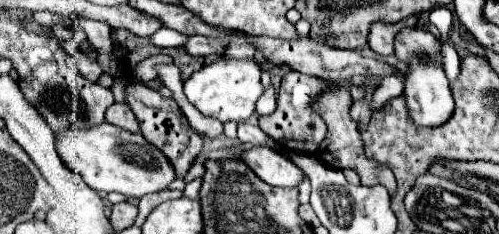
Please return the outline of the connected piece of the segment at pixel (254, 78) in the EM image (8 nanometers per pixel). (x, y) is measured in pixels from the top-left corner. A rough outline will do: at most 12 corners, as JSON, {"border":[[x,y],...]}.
{"border":[[215,60],[185,82],[209,118],[243,122],[263,94],[255,60]]}

